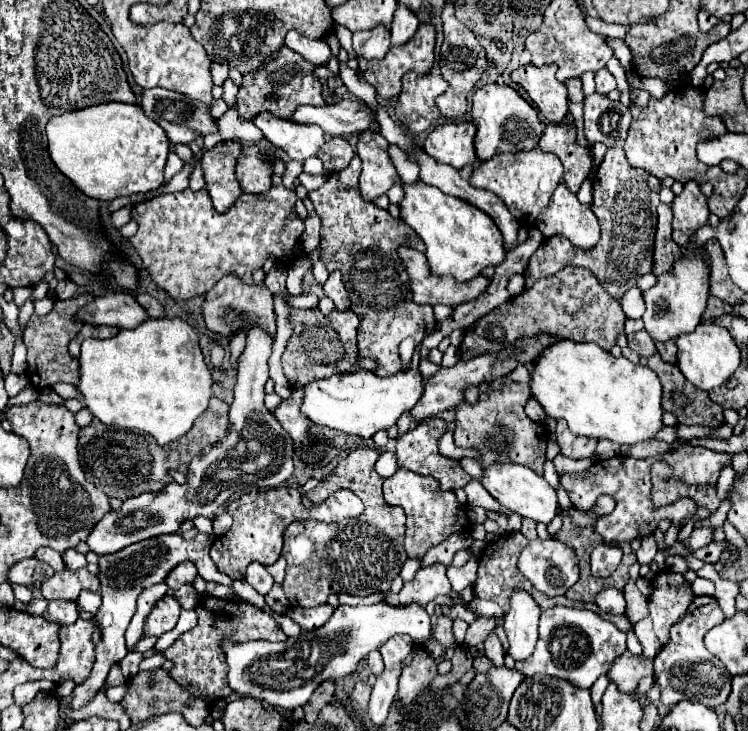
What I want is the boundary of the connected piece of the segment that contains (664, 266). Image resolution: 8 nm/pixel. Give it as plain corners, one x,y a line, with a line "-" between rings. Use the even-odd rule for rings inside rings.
668,204
658,206
658,228
656,228
656,240
654,240
654,264
652,274
660,276
672,268
672,262
680,254
680,246
672,242
672,210

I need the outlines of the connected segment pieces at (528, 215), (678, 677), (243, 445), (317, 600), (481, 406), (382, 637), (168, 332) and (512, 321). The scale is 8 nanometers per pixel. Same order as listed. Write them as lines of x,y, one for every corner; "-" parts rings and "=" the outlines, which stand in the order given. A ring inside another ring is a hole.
536,148
536,150
501,153
491,159
482,162
472,172
470,184
474,188
494,192
506,204
506,208
512,212
512,216
516,216
516,220
520,220
522,226
530,228
532,220
536,220
536,216
540,214
540,208
544,208
544,204
548,204
548,200
552,196
552,188
556,188
556,184
560,184
560,180
564,176
560,158
556,158
556,154
548,154
548,152
542,152
540,148
=
694,596
684,620
672,626
668,646
664,646
654,658
654,680
660,686
660,700
664,706
672,706
682,698
694,698
716,708
728,700
732,676
726,672
724,664
720,664
720,660
704,646
704,634
722,622
724,614
716,598
=
252,328
252,332
248,332
246,348
238,360
238,380
234,386
234,402
230,406
226,436
192,458
184,484
170,482
156,494
144,492
140,496
132,496
124,500
120,510
106,512
86,540
92,552
104,556
152,536
174,534
180,530
184,520
192,520
194,516
214,518
236,492
246,494
252,490
282,486
292,476
294,442
264,406
264,384
268,380
272,344
274,338
264,336
260,328
=
374,446
356,448
338,462
330,476
326,476
314,490
306,494
316,504
322,504
336,490
352,490
358,498
362,498
365,505
361,516
330,524
318,520
288,524
284,532
282,554
288,560
284,592
290,600
290,606
314,608
326,604
326,598
336,592
350,596
368,596
380,592
382,582
384,592
388,592
392,580
400,574
402,564
408,558
404,550
406,516
404,510
386,504
386,500
382,498
382,476
374,470
374,462
378,460
378,456
380,452
=
510,382
500,390
486,392
478,396
476,404
468,404
462,400
456,406
454,418
454,444
460,448
476,448
482,454
482,464
494,462
514,462
532,468
536,474
542,474
544,452
546,452
546,430
542,424
530,420
524,414
524,406
528,402
530,388
526,384
=
388,602
370,606
338,606
324,626
314,632
302,632
300,636
286,638
284,642
224,642
224,654
230,668
228,684
242,696
252,696
256,700
266,700
270,706
294,710
304,706
324,680
350,676
368,652
378,650
396,634
408,634
416,646
422,646
430,638
428,612
416,602
406,606
392,606
-
334,632
344,634
340,634
342,638
336,638
=
180,318
144,320
134,330
120,330
116,336
106,340
86,338
82,342
78,362
80,376
76,388
82,394
84,408
88,408
90,414
106,426
148,432
160,446
184,436
192,428
194,420
208,408
208,400
212,398
214,380
210,368
204,364
204,356
198,346
198,334
=
568,266
554,276
536,280
530,290
524,290
520,296
496,306
492,312
468,326
464,330
460,354
462,360
470,360
484,352
500,352
504,346
508,348
514,344
518,336
536,336
540,332
548,332
556,338
588,338
588,342
610,350
616,344
616,336
624,332
624,320
626,316
620,302
600,288
598,280
592,278
592,272

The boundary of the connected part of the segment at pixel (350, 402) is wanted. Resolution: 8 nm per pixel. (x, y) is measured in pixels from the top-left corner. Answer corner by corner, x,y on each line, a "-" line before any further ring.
414,358
408,372
400,370
396,376
380,378
368,370
358,370
350,374
338,374
338,378
312,380
304,386
302,414
318,426
326,426
344,434
356,434
360,438
372,438
378,430
388,430
396,420
416,406
424,392
422,374
418,370
418,360

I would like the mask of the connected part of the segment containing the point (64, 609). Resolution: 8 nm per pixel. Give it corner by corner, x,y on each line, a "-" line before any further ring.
52,600
48,604
48,612
58,618
62,624
72,624
78,620
78,608
76,608
76,602
70,602
70,600

